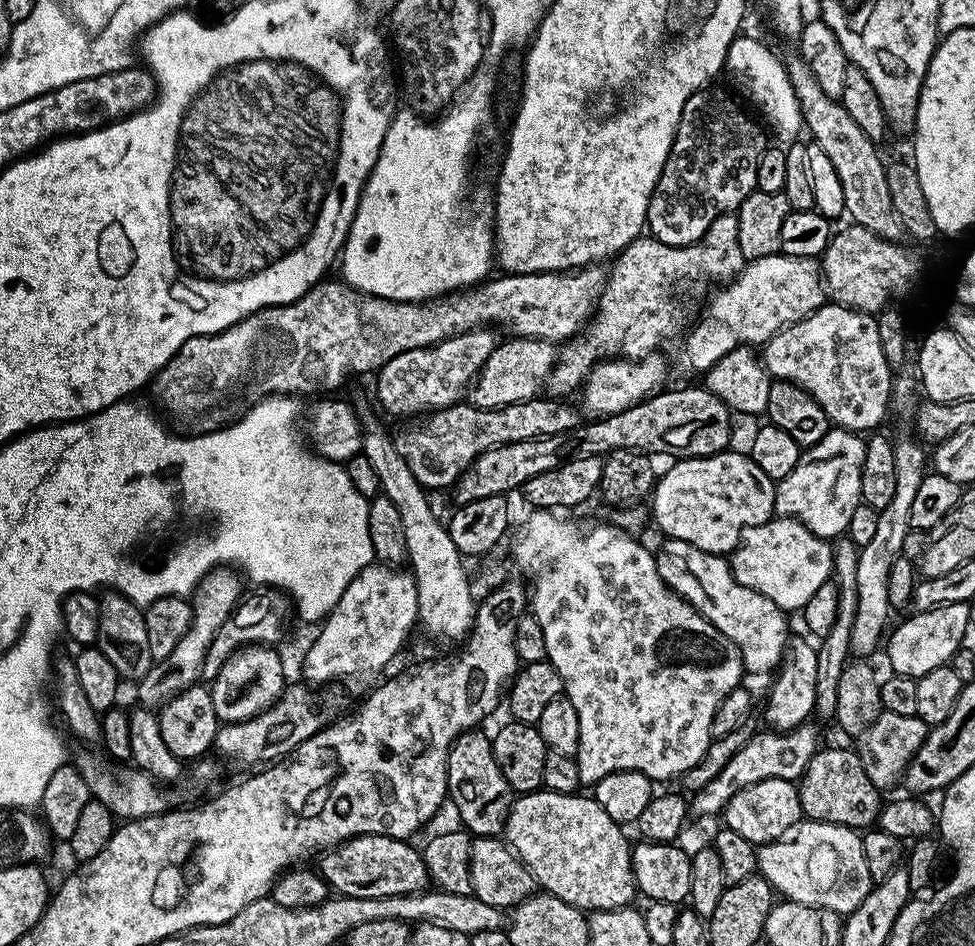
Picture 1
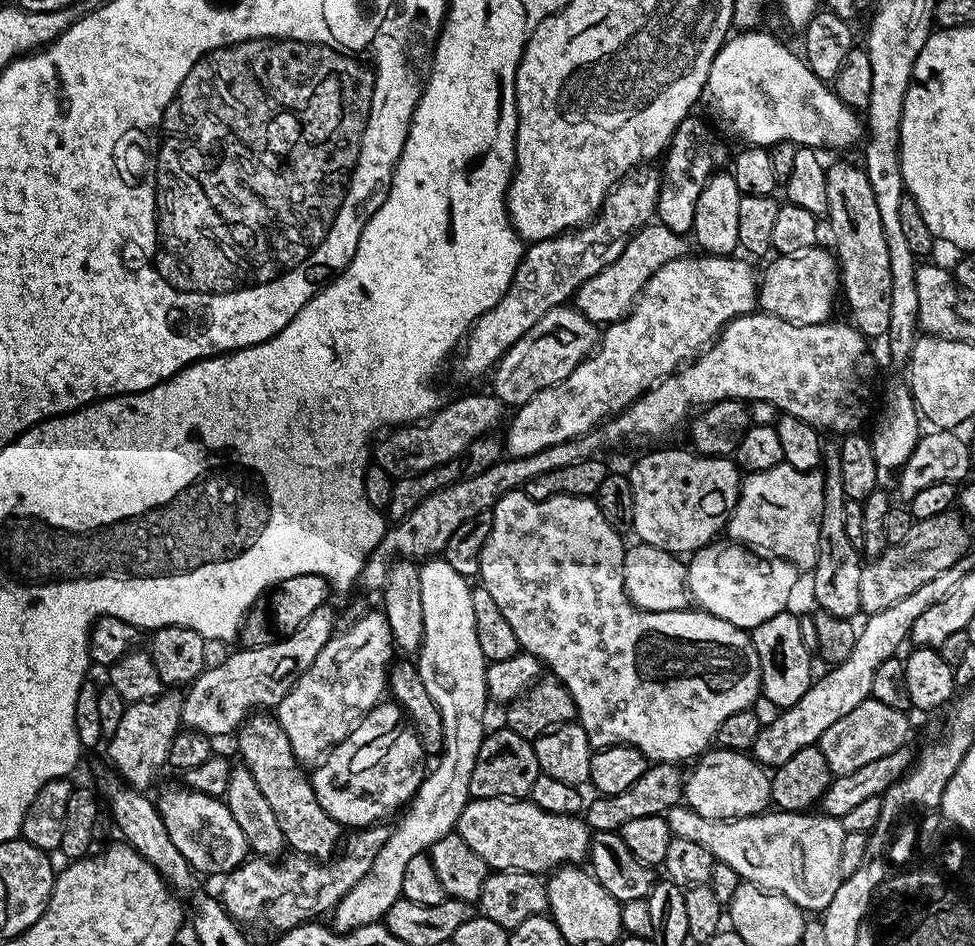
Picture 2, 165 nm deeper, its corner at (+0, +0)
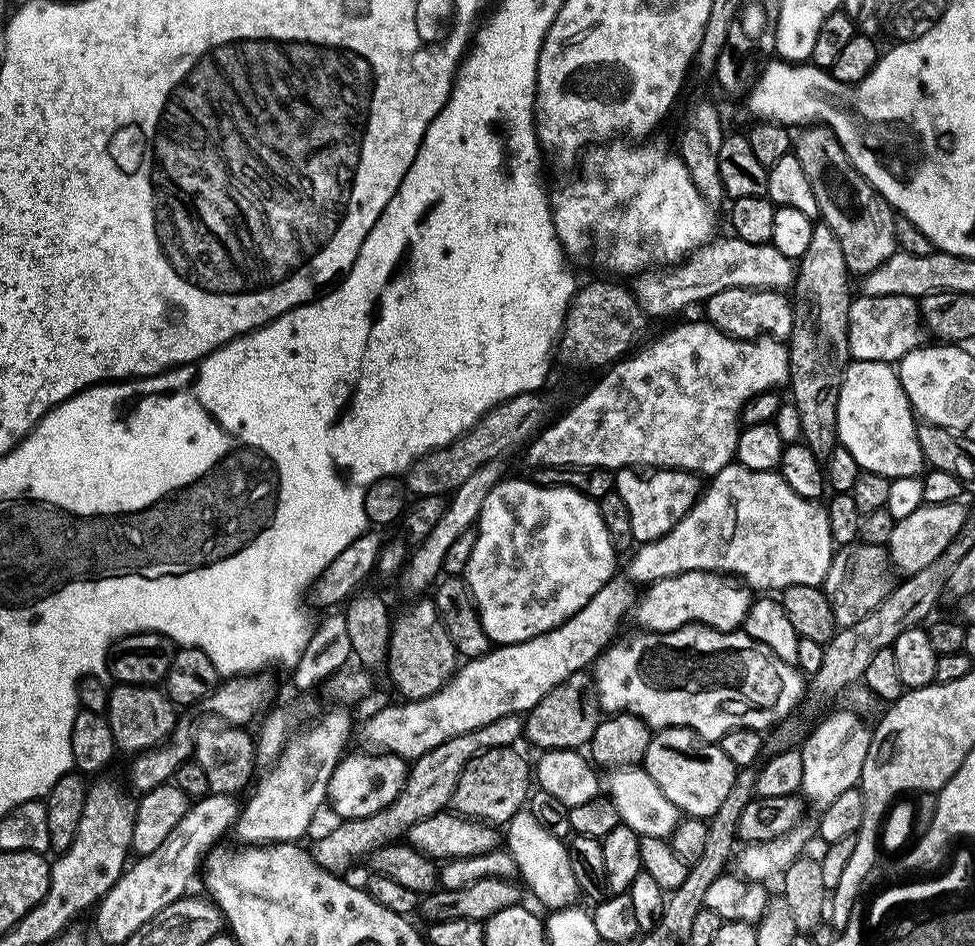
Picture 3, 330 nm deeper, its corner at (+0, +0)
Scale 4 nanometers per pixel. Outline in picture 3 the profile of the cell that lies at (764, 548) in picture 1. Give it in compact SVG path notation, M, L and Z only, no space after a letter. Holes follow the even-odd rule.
M683 572L655 580L639 593L634 617L645 632L673 632L688 624L734 632L743 625L754 596L739 579L718 572Z

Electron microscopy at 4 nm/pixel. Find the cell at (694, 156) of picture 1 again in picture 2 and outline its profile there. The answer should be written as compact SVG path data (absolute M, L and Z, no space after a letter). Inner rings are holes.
M689 114L676 127L663 160L655 219L675 232L691 233L698 220L696 207L700 197L704 195L714 173L723 165L720 163L724 160L724 148L719 138L702 121L695 120L695 115Z

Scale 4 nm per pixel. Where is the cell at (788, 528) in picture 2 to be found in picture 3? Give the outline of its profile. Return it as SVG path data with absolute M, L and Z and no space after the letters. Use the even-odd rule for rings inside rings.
M733 462L707 481L696 505L665 536L649 544L640 544L631 553L633 556L628 560L626 576L636 586L647 586L655 580L683 572L731 574L752 590L820 586L826 578L826 570L830 570L833 551L828 510L820 500L807 500L794 494L794 490L790 490L790 486L786 486L780 477L779 471L755 472Z

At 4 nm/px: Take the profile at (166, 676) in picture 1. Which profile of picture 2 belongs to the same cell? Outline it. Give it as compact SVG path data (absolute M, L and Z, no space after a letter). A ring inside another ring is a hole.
M165 690L160 693L159 696L154 700L143 700L142 702L138 702L137 704L128 704L124 709L124 713L122 714L122 722L118 725L118 730L114 730L114 734L112 736L107 737L106 745L108 744L108 760L111 767L114 769L117 776L120 777L121 780L124 781L125 784L129 784L131 788L138 788L141 790L148 790L148 787L152 784L152 779L155 778L156 775L159 774L160 771L165 771L166 765L168 763L168 755L170 754L170 742L174 742L174 738L176 737L176 733L181 731L182 725L180 723L180 719L182 718L182 706L184 705L184 692L180 690Z

